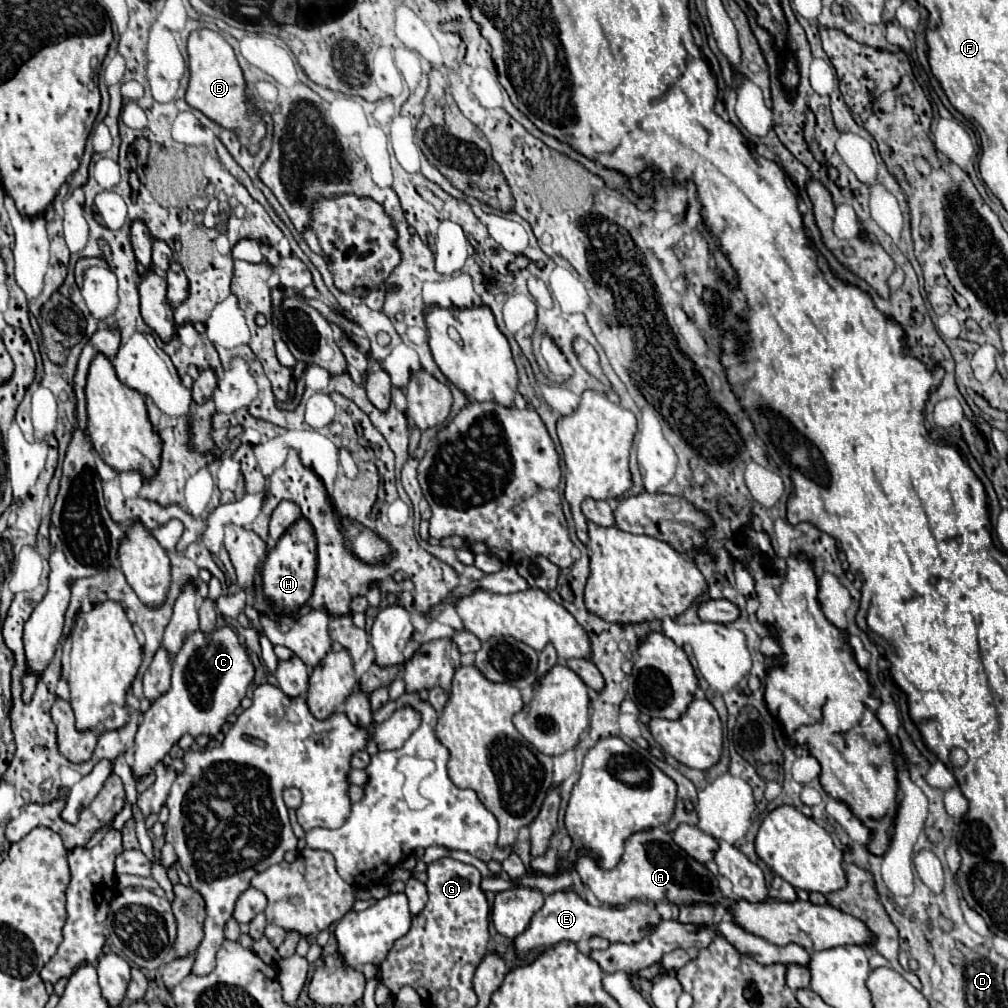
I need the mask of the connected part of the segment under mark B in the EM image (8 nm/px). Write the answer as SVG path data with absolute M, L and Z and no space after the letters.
M209 28L193 30L187 40L187 56L189 56L189 88L187 88L187 104L191 108L201 110L207 118L213 122L231 128L237 132L243 146L249 148L251 154L259 150L259 140L265 136L265 126L261 124L259 116L247 104L245 94L245 78L237 64L237 58L233 54L233 48L227 44L227 40Z

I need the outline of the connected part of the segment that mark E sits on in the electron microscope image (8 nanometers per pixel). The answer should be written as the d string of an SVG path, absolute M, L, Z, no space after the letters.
M559 890L545 896L543 908L531 918L529 928L515 938L517 956L525 956L533 948L553 946L563 940L579 942L581 938L601 936L609 942L639 942L643 934L651 932L651 926L661 922L661 916L655 906L645 900L631 900L627 906L591 906L573 890Z

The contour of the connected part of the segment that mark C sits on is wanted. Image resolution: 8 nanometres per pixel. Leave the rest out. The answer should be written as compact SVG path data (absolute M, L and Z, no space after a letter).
M231 626L215 628L211 634L197 630L187 636L173 660L169 690L151 704L143 716L143 724L137 730L135 754L131 762L135 780L139 780L143 774L149 774L151 768L163 760L163 756L179 742L181 736L219 734L221 726L245 698L247 686L253 682L253 678L255 666Z

